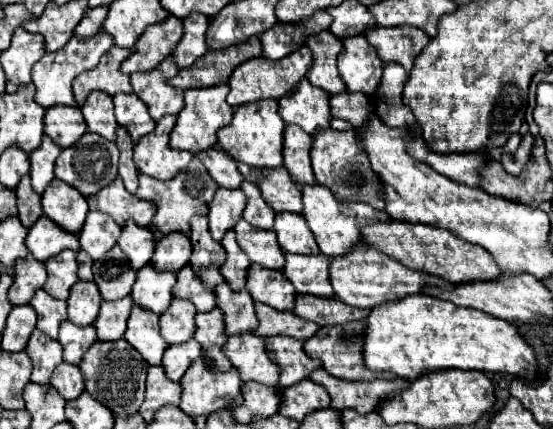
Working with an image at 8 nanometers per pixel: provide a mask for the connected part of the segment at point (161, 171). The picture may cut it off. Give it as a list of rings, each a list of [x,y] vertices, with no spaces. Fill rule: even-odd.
[[[177,116],[161,118],[155,130],[135,144],[133,160],[141,174],[147,174],[157,180],[171,180],[191,162],[191,152],[179,152],[169,148],[169,134],[175,126],[175,120]]]

